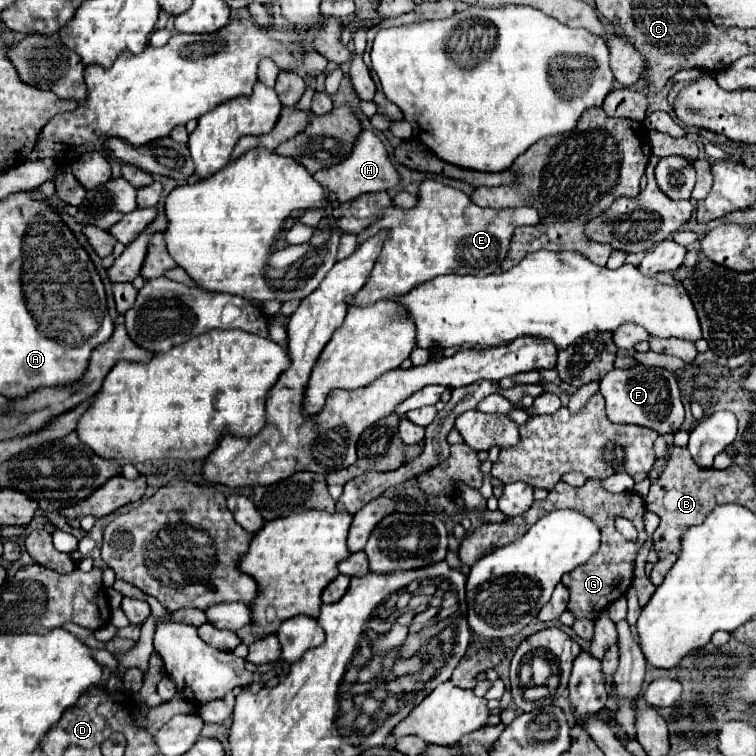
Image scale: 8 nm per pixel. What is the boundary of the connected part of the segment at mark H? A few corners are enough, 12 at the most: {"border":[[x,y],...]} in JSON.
{"border":[[363,131],[351,157],[313,175],[341,203],[399,187],[383,141]]}

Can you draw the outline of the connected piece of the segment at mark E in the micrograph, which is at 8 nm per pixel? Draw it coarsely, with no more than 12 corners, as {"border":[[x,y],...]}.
{"border":[[427,179],[349,303],[407,295],[447,273],[501,271],[533,207],[479,207]]}

